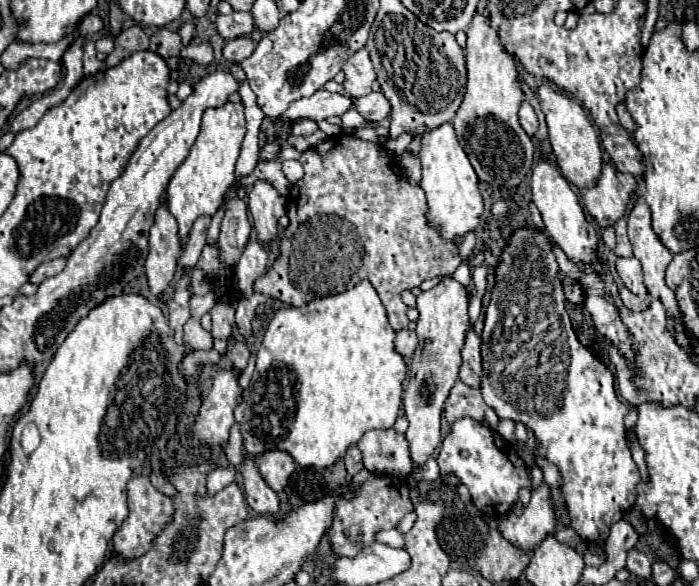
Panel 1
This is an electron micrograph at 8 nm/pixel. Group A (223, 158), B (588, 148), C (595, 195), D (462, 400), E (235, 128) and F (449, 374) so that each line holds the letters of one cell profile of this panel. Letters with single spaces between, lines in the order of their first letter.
A E
B
C
D
F

